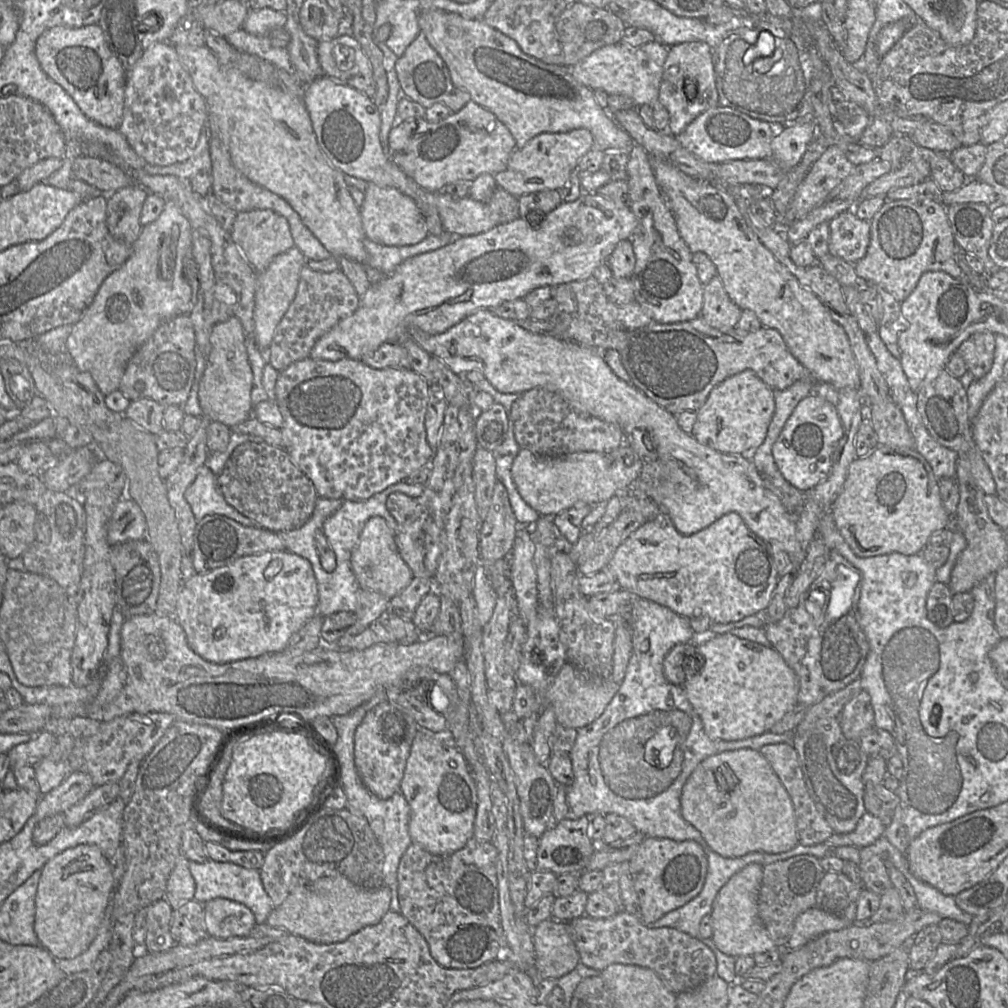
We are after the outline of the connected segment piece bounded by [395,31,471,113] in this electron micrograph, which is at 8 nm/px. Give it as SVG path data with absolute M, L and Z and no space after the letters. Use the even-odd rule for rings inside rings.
M420 31L414 41L398 57L395 70L404 97L407 97L425 109L434 104L444 104L450 111L458 112L470 100L470 95L458 89L452 82L449 69L436 50L428 43L423 31Z

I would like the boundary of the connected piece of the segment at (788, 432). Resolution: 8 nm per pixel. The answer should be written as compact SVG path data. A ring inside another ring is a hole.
M813 393L802 399L772 447L774 462L783 478L802 493L813 489L829 475L832 454L842 434L840 417L829 401Z

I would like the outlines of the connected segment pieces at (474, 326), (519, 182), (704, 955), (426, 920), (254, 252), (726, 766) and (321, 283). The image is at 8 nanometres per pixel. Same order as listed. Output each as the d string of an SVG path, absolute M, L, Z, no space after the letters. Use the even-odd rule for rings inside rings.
M479 309L472 314L468 315L464 319L462 319L459 323L455 324L447 331L441 334L428 334L423 331L420 331L416 328L410 328L408 330L409 337L413 339L421 348L423 348L427 353L429 353L432 357L436 357L440 359L447 367L449 367L455 374L457 375L465 375L467 372L471 370L479 370L483 373L485 378L500 392L502 393L523 393L529 391L536 387L542 387L554 392L559 393L563 399L569 404L569 406L579 414L586 414L590 416L597 417L601 420L606 422L614 423L621 427L623 432L631 432L636 428L645 429L647 431L651 431L652 437L655 440L658 458L660 463L660 483L658 486L658 504L661 508L662 513L666 513L670 519L672 520L675 528L685 536L689 536L695 534L713 522L728 514L730 512L737 513L742 520L744 521L745 525L758 537L763 539L767 543L777 543L779 544L783 550L785 550L794 564L794 572L793 575L796 574L799 565L805 558L806 551L802 550L799 541L796 538L796 524L795 524L795 516L789 514L779 499L764 485L764 479L762 475L758 472L756 467L754 466L751 459L748 459L742 455L730 455L730 454L723 454L718 451L715 451L709 447L706 447L700 444L690 433L685 433L681 430L678 426L674 414L666 411L658 404L656 404L653 400L645 396L639 389L637 389L632 383L627 383L624 380L620 379L616 374L611 370L609 365L606 363L603 352L600 350L582 345L572 340L563 339L554 335L542 335L542 334L535 334L525 330L520 323L502 319L495 315L493 310L489 309Z
M587 129L540 134L510 155L506 169L494 175L495 182L497 187L517 198L543 190L559 190L566 184L570 174L578 170L581 159L593 148L594 138Z
M620 910L608 918L582 916L569 921L580 963L598 972L611 964L645 967L656 972L667 988L679 994L697 988L716 973L716 958L697 938L669 927L650 928L637 915Z
M471 838L463 848L444 855L432 854L412 843L400 860L397 880L400 913L423 935L440 966L474 969L505 955L497 849L492 842Z
M269 209L238 213L235 217L230 235L257 273L265 271L277 255L294 247L294 241L287 219Z
M758 750L724 751L701 761L682 788L680 805L682 817L724 858L751 852L778 854L798 844L791 798Z
M305 265L300 273L296 296L277 326L267 350L267 362L281 372L292 363L308 358L320 337L357 310L359 299L353 285L341 269L326 273Z

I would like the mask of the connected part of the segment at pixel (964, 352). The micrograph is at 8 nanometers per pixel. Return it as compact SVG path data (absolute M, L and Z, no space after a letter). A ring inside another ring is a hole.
M980 332L971 335L957 348L967 367L967 370L977 380L984 377L991 369L994 357L995 334Z

